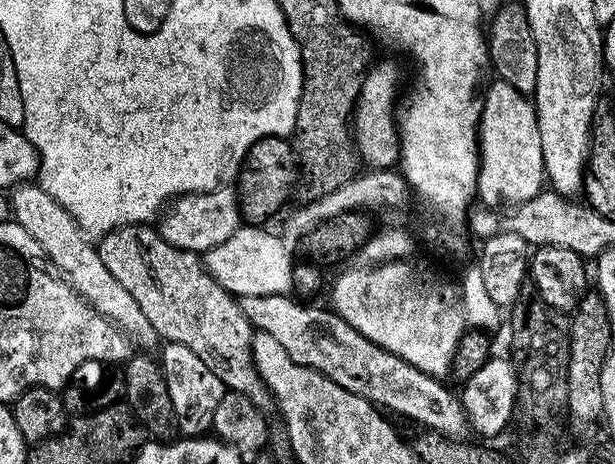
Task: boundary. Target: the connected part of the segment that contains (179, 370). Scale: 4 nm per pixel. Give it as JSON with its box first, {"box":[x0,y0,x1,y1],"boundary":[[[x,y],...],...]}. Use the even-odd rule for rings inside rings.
{"box":[159,342,226,438],"boundary":[[[165,342],[160,347],[159,361],[161,371],[167,380],[167,392],[171,396],[171,408],[175,408],[177,417],[177,429],[186,438],[199,438],[208,435],[213,428],[215,420],[215,408],[219,408],[219,400],[223,400],[226,386],[187,348],[187,344],[178,342]],[[162,349],[162,350],[161,350]]]}

